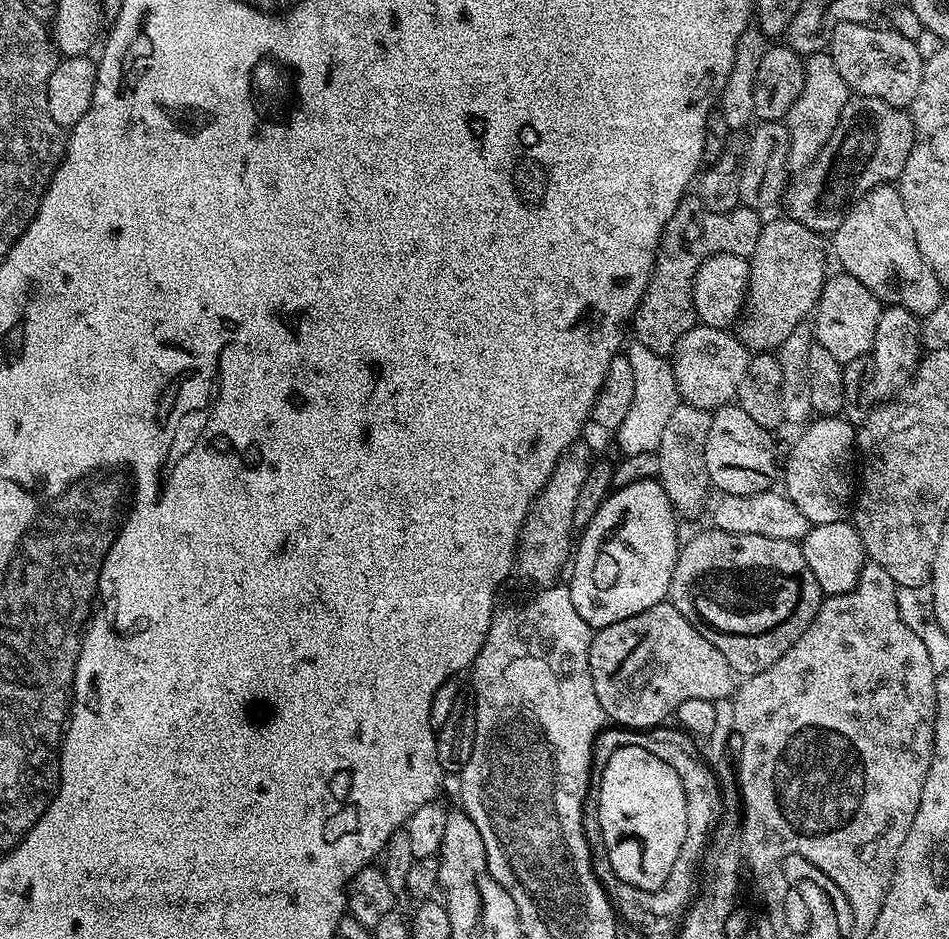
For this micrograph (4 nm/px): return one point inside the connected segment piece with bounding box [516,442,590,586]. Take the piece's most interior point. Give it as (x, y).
(546, 544)

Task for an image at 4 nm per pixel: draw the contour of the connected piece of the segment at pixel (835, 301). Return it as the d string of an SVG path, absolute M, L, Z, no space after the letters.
M847 274L829 275L824 282L820 301L814 313L815 343L826 346L830 354L842 365L849 364L854 358L867 356L872 351L874 330L878 330L878 318L882 311L880 299L858 278Z

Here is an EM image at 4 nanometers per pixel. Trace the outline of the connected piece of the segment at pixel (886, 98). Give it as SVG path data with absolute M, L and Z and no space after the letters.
M842 22L842 26L836 27L834 34L830 34L826 51L834 66L838 66L838 74L842 74L855 95L882 98L882 102L895 108L911 109L914 98L918 98L925 61L919 57L916 41L892 28L872 27L876 26Z

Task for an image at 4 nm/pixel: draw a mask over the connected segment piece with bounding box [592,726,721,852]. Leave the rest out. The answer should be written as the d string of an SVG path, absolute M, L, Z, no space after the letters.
M608 726L604 731L599 732L596 741L592 747L592 770L593 773L599 774L604 771L606 762L614 750L618 750L627 744L640 743L643 748L653 749L666 766L678 774L682 782L682 790L686 794L686 842L682 846L683 852L696 852L696 848L706 848L710 840L710 829L720 819L720 784L716 780L716 774L712 771L711 764L708 763L705 753L696 749L697 741L689 736L687 732L679 727L657 726L639 733L631 728L623 726Z

